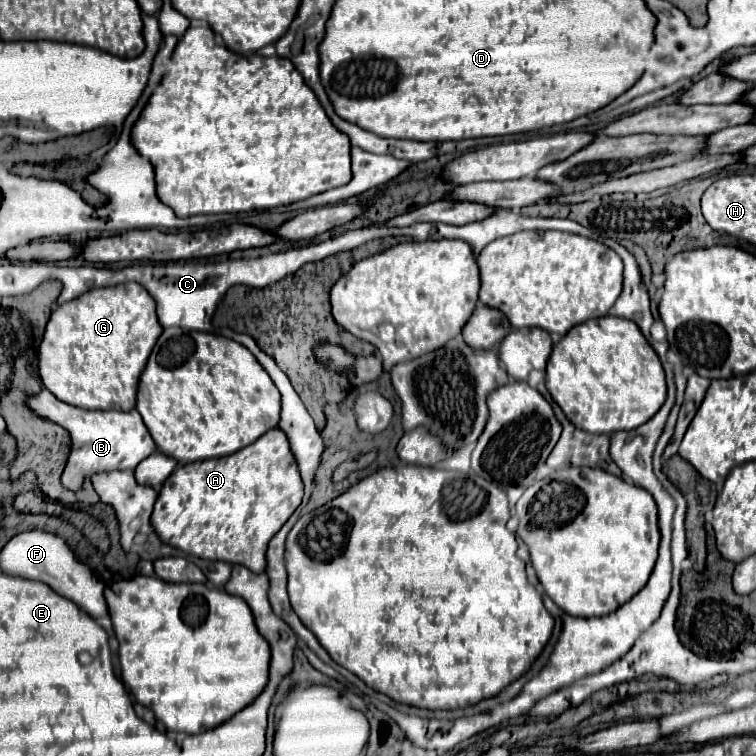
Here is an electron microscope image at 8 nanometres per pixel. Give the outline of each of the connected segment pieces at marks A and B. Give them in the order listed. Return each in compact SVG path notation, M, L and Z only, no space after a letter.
M275 428L263 434L251 446L245 446L235 454L179 466L175 474L167 478L167 482L159 492L155 510L151 514L151 526L155 534L169 546L183 550L183 542L185 542L187 554L205 560L223 560L229 564L241 564L247 566L249 570L263 572L267 564L265 550L269 540L281 530L281 526L297 510L301 498L303 498L303 482L299 478L297 462L289 450L287 436L283 434L283 430Z
M47 388L39 394L31 394L27 398L27 408L43 420L49 420L61 428L65 428L71 436L71 452L67 466L63 470L63 486L77 492L83 488L83 482L91 474L113 472L113 470L135 470L141 460L157 452L157 446L137 410L131 412L99 412L99 410L83 410L73 408L61 400L57 400Z

